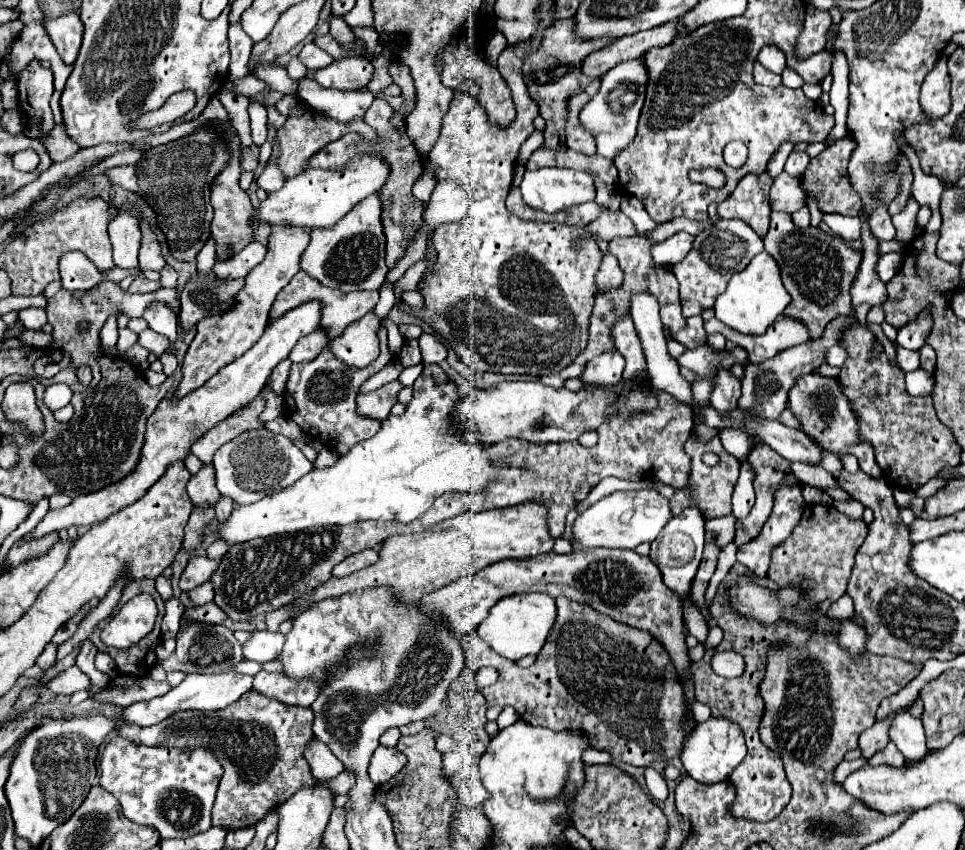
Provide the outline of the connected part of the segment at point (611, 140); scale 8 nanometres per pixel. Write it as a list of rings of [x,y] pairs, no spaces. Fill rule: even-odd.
[[[641,58],[617,64],[613,70],[609,70],[601,78],[599,92],[579,112],[579,122],[595,138],[597,152],[601,156],[615,158],[629,144],[633,144],[637,136],[641,106],[645,100],[645,84],[647,84],[647,76],[645,76],[645,66],[641,64]]]

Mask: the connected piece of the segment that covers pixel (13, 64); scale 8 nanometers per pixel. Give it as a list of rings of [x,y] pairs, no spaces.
[[[19,18],[23,22],[23,30],[19,38],[13,42],[11,52],[7,60],[1,64],[1,76],[5,80],[17,78],[17,74],[23,70],[23,66],[29,66],[33,60],[49,60],[53,74],[55,74],[55,92],[51,96],[51,110],[55,116],[55,124],[63,124],[61,116],[61,94],[65,88],[65,82],[73,70],[73,65],[65,66],[59,58],[53,42],[49,40],[49,34],[45,32],[43,18]]]

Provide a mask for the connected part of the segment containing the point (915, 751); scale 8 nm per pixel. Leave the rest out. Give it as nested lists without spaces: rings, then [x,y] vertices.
[[[909,712],[895,716],[889,728],[889,736],[909,762],[921,760],[929,752],[923,722],[919,718],[913,718]]]

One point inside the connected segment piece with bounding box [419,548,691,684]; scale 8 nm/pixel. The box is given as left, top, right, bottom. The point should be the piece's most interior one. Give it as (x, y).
(620, 583)

